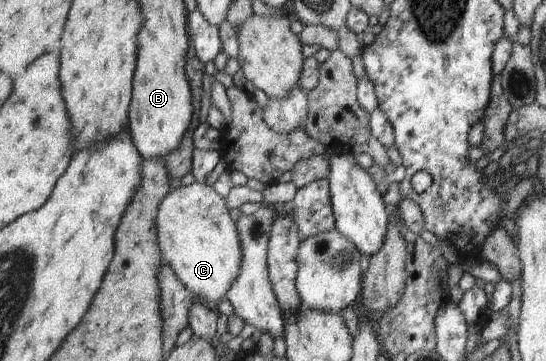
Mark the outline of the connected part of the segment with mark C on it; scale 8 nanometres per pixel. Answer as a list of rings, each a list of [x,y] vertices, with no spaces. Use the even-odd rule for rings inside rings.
[[[194,182],[190,185],[179,186],[174,191],[165,194],[154,219],[157,241],[161,250],[163,263],[169,265],[178,280],[191,290],[198,301],[211,304],[219,303],[225,299],[227,290],[235,281],[240,272],[242,251],[239,234],[235,221],[229,214],[229,208],[222,198],[211,186],[205,182]]]

